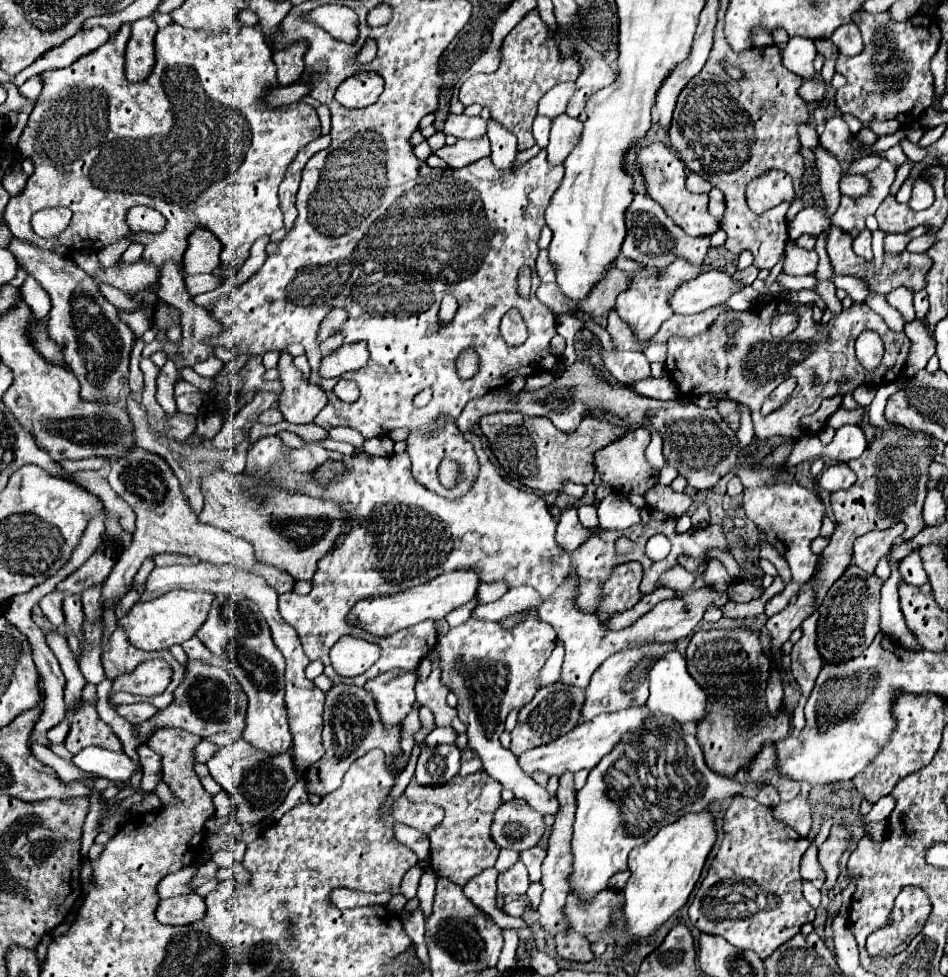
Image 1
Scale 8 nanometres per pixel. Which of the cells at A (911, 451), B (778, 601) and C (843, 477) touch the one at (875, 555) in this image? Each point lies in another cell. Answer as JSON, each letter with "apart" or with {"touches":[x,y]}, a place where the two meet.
{"A":{"touches":[881,530]},"B":"apart","C":"apart"}

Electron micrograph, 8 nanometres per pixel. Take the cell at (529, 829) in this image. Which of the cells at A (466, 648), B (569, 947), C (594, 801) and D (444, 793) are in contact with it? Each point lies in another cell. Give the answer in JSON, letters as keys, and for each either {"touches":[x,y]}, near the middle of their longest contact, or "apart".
{"A":{"touches":[530,805]},"B":"apart","C":"apart","D":{"touches":[491,825]}}

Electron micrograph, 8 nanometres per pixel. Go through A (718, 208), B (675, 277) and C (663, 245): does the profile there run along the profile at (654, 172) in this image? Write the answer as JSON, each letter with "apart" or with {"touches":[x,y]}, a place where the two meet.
{"A":{"touches":[710,212]},"B":"apart","C":{"touches":[669,215]}}

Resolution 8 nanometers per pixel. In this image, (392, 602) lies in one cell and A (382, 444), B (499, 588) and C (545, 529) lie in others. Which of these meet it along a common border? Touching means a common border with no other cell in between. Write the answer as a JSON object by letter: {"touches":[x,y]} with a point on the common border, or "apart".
{"A":"apart","B":{"touches":[477,589]},"C":{"touches":[398,592]}}

